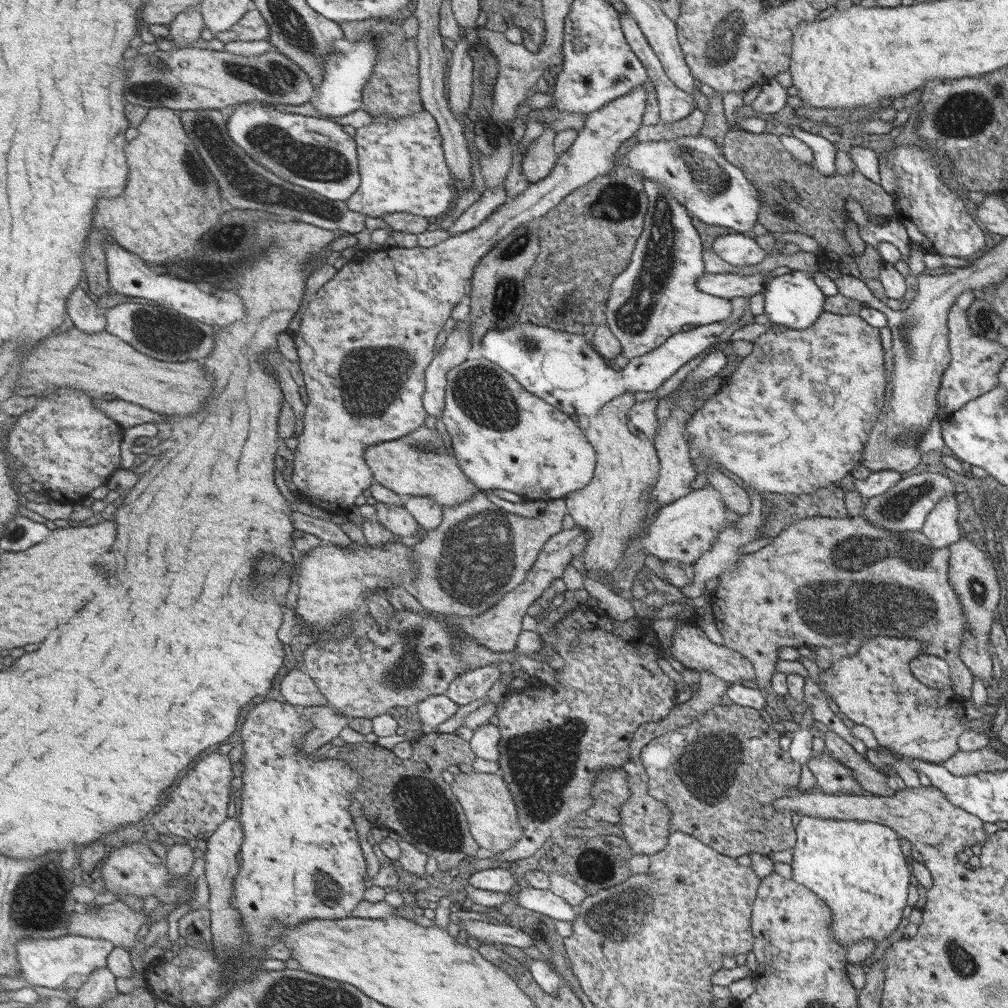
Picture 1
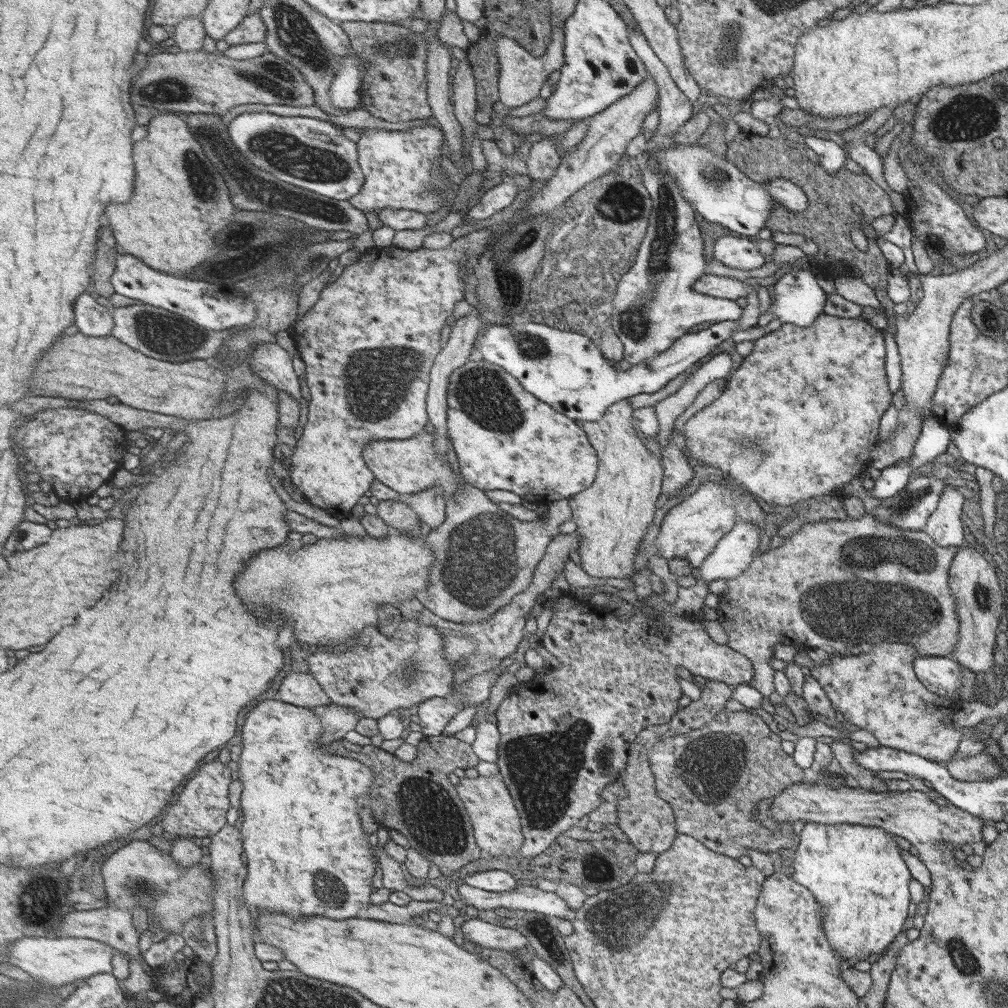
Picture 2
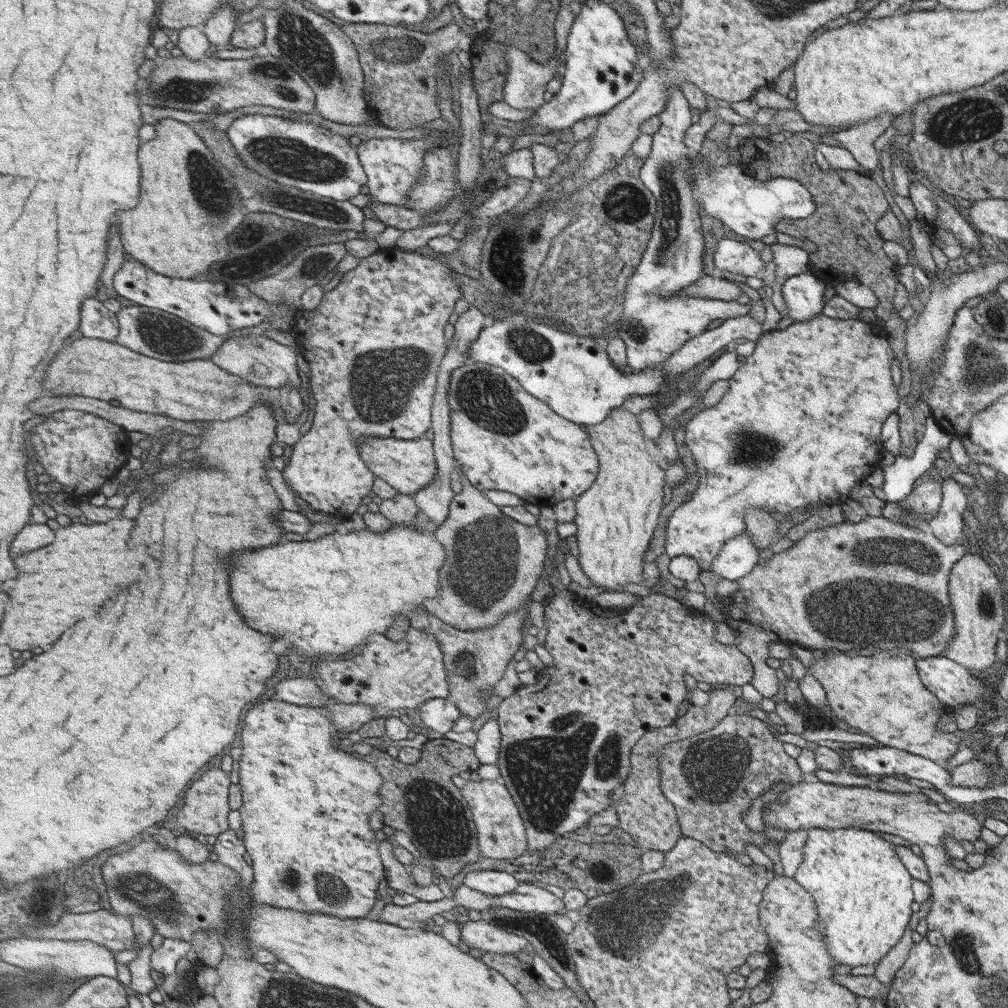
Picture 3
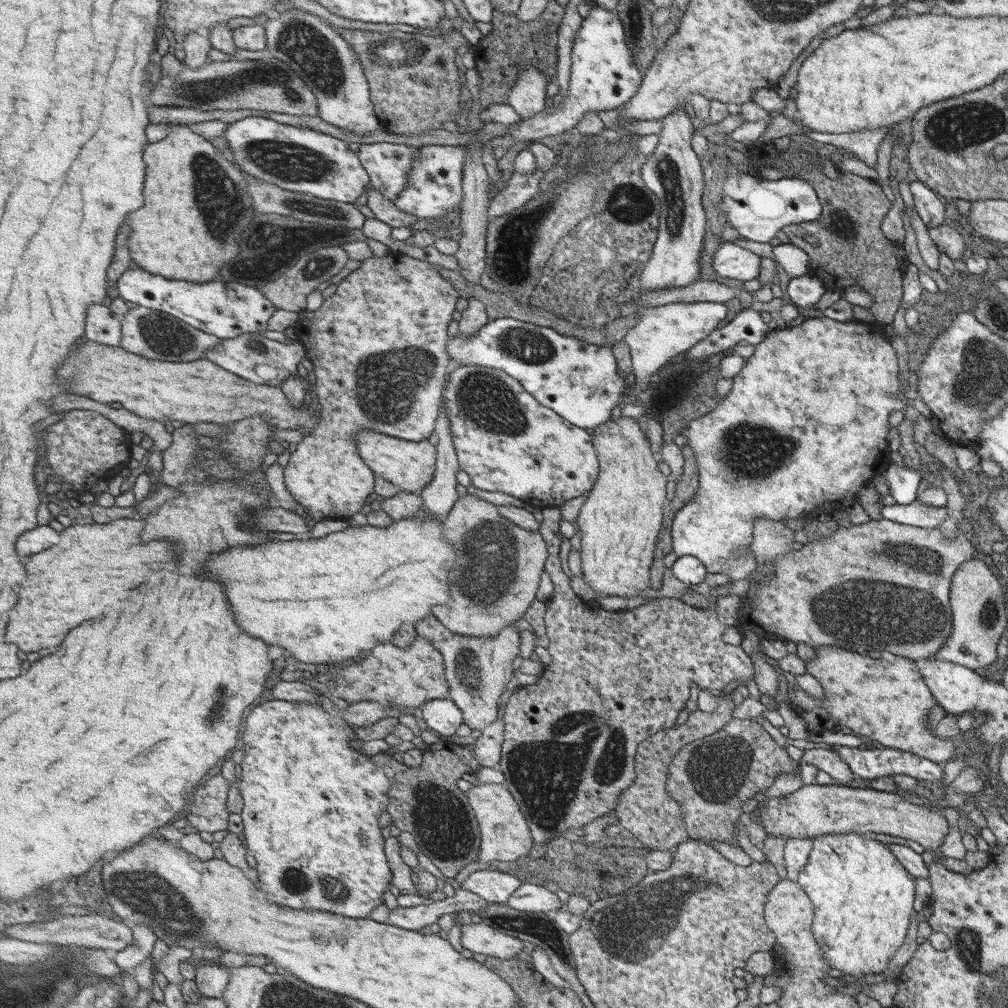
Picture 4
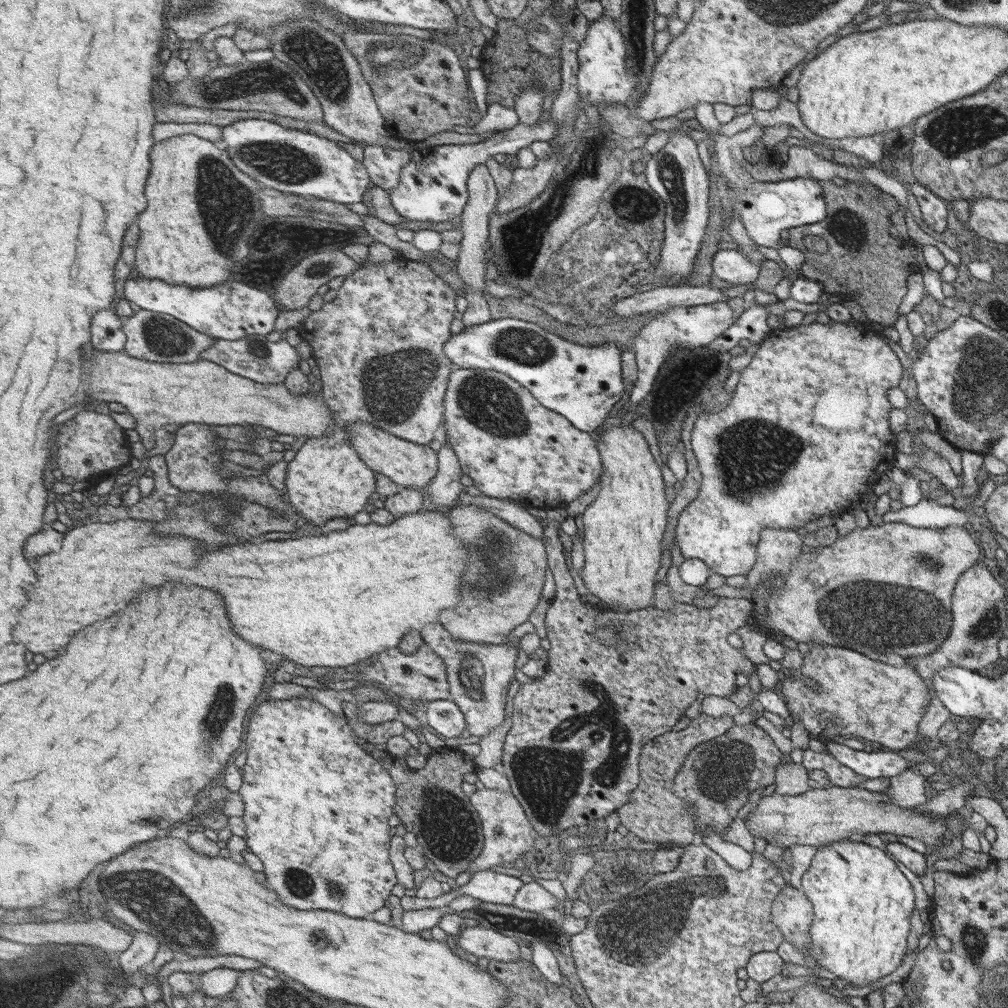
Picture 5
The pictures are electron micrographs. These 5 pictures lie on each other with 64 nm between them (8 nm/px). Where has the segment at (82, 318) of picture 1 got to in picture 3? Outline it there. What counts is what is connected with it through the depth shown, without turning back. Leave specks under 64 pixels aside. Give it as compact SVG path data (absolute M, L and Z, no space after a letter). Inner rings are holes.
M88 298L83 303L83 324L81 330L83 337L102 338L103 340L116 340L120 333L118 313L111 312L103 302L95 298Z

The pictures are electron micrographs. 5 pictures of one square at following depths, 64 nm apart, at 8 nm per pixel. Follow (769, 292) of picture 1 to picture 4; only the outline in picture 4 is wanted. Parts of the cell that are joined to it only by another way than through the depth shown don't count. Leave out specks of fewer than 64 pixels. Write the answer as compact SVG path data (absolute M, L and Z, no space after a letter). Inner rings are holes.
M805 274L788 282L784 296L793 302L793 306L800 313L809 316L818 313L818 311L812 311L811 308L815 308L814 305L819 302L825 290L824 285L816 277Z

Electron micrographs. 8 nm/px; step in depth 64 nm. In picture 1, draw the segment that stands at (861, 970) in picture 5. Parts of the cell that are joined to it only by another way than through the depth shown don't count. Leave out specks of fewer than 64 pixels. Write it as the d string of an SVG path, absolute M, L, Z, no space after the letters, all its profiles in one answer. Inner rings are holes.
M811 816L796 818L798 819L794 827L796 841L789 851L789 864L792 870L790 879L810 889L815 896L830 906L830 912L833 913L831 933L838 943L849 947L858 940L870 938L876 945L879 940L887 938L901 920L909 886L908 864L905 864L905 858L899 850L899 840L894 829L871 821L829 820Z

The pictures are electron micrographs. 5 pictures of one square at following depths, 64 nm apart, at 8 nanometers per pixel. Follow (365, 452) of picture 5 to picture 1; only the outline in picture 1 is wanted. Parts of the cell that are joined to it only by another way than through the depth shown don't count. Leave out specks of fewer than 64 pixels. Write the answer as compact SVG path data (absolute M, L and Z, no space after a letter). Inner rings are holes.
M425 425L410 432L409 435L402 436L401 439L393 439L367 447L365 457L367 464L371 467L371 472L374 472L376 482L392 490L395 494L409 494L416 498L427 497L440 506L453 506L473 498L477 492L480 492L479 488L462 472L457 458L449 455L443 445L441 434L436 429L429 429Z

